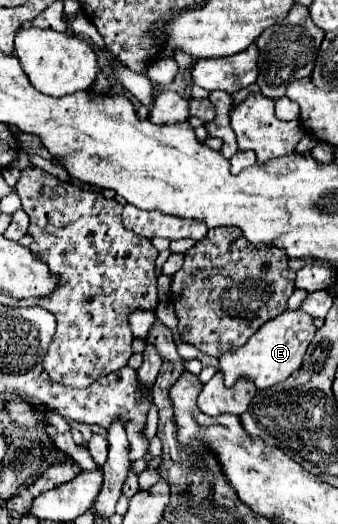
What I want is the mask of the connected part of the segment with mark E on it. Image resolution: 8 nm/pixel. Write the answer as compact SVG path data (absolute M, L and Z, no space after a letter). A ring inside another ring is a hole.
M286 310L286 314L278 314L274 322L266 322L246 346L240 346L238 350L232 350L230 354L224 354L220 358L220 370L224 374L224 384L230 388L236 380L246 378L256 384L258 390L266 390L278 382L284 382L294 370L300 368L302 356L310 344L310 340L316 334L316 326L312 324L312 316L308 316L302 310Z

